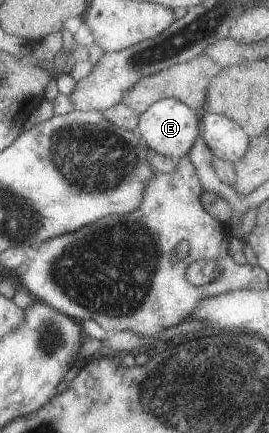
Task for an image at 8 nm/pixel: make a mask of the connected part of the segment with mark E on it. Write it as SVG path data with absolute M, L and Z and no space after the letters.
M166 98L153 103L148 111L139 117L139 130L144 141L155 152L179 159L190 154L197 137L202 135L201 116L195 109L175 98Z

